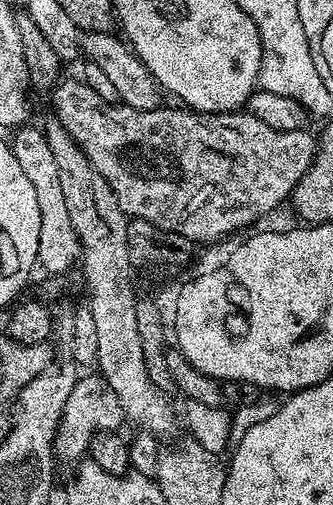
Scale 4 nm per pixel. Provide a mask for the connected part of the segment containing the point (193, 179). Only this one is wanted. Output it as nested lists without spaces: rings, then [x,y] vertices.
[[[60,80],[58,120],[109,183],[128,218],[140,217],[159,229],[185,235],[190,241],[215,241],[271,213],[295,192],[297,183],[315,162],[317,137],[307,127],[277,130],[250,111],[200,113],[186,107],[179,109],[134,109],[115,101],[106,101],[86,81]]]

